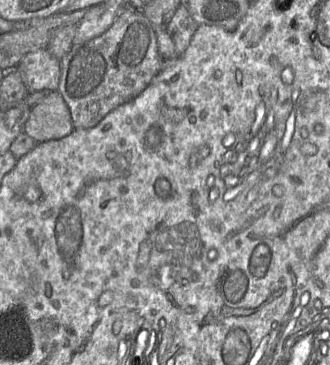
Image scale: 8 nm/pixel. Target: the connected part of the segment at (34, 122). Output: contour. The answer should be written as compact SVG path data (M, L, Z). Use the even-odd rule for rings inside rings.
M57 90L51 91L31 109L23 128L38 143L64 138L73 130L68 105Z

